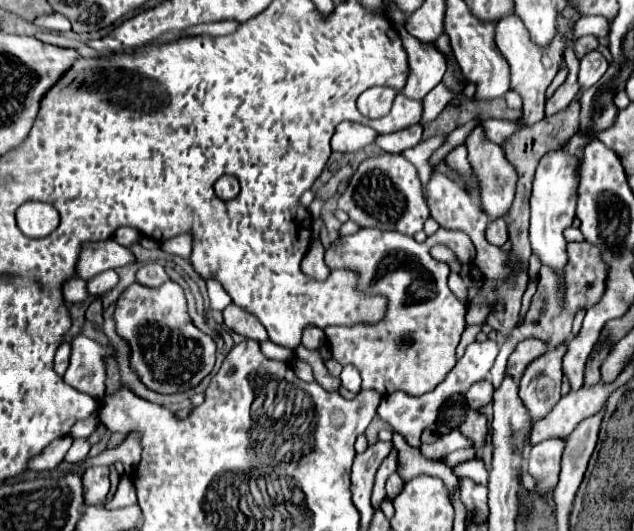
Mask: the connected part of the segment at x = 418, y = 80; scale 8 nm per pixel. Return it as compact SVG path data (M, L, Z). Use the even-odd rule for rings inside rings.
M395 25L395 28L405 46L405 52L409 56L409 78L403 88L403 94L413 100L423 100L427 92L437 86L447 70L445 56L435 44L419 44L405 26Z

